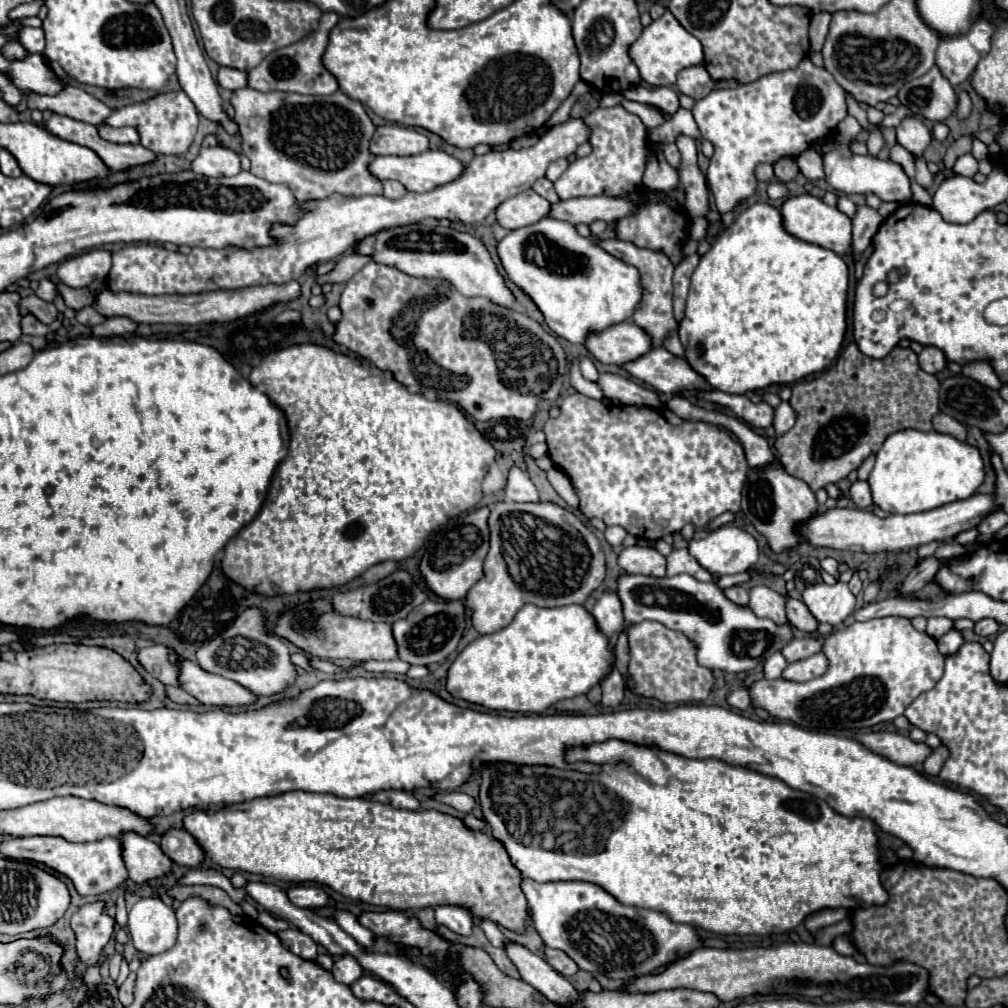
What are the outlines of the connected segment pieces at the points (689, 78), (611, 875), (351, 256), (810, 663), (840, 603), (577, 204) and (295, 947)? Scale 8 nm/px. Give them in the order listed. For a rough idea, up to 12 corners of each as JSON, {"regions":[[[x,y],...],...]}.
{"regions":[[[703,65],[677,75],[683,95],[703,99],[715,87]],[[617,739],[493,763],[523,877],[723,935],[885,905],[871,819]],[[345,253],[315,283],[347,283],[371,257]],[[823,651],[789,663],[783,677],[809,681],[829,669]],[[813,583],[803,603],[819,623],[841,625],[855,611],[847,583]],[[575,197],[553,203],[549,217],[571,225],[611,223],[633,211],[627,199]],[[299,929],[279,931],[289,951],[303,959],[317,957],[317,945]]]}

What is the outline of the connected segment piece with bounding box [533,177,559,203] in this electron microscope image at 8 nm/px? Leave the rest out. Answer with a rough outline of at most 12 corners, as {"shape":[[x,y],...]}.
{"shape":[[537,179],[533,191],[549,203],[559,201],[549,179]]}

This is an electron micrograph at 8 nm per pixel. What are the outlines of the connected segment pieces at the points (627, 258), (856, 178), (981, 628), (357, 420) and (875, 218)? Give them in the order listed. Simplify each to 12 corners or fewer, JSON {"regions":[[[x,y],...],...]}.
{"regions":[[[607,239],[601,247],[641,273],[633,321],[655,347],[677,329],[673,263],[663,253]],[[823,155],[827,183],[843,193],[911,201],[901,165],[853,155]],[[981,619],[973,631],[981,637],[991,637],[999,631],[995,619]],[[311,345],[249,383],[291,441],[225,545],[265,597],[411,557],[481,501],[453,403]],[[857,209],[851,257],[857,263],[883,223],[877,209]]]}

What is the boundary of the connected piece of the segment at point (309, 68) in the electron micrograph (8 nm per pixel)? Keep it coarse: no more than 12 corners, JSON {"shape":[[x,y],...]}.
{"shape":[[325,11],[307,39],[269,53],[247,87],[305,95],[335,93],[321,65],[339,15]]}

